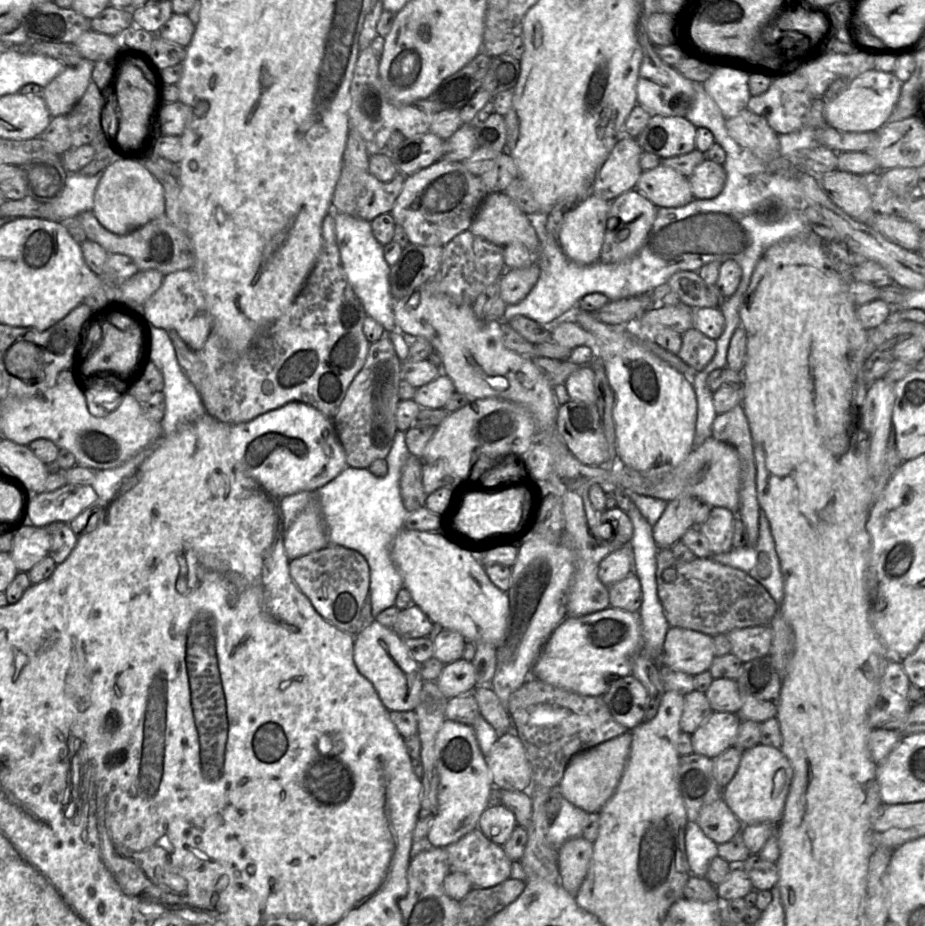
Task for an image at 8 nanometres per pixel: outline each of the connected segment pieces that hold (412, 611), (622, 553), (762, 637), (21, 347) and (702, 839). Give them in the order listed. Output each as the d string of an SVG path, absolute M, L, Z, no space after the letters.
M417 606L401 610L392 629L402 638L420 638L434 634L435 625Z
M631 541L620 549L611 552L599 565L598 577L607 587L634 573L634 552Z
M769 625L734 629L726 634L731 653L743 663L770 653L773 630Z
M16 342L6 352L4 364L11 375L28 379L35 376L41 366L41 350L32 342Z
M688 821L686 825L685 849L691 874L705 878L710 861L718 854L718 846L704 834L697 822Z

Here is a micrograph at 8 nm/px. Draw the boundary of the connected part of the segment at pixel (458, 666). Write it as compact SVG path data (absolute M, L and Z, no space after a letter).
M462 658L446 664L435 682L447 699L471 693L477 686L474 665Z

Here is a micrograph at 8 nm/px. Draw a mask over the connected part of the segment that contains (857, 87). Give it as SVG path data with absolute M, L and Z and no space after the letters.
M868 70L855 79L835 99L824 102L827 125L846 132L876 132L887 123L900 96L902 82L894 73Z

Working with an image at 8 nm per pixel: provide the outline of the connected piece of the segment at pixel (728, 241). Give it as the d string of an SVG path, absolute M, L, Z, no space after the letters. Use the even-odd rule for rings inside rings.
M693 82L693 89L695 101L685 118L697 128L706 127L711 130L715 142L725 150L726 160L723 166L726 183L722 192L712 199L694 198L681 207L658 208L656 219L641 249L618 263L604 263L599 260L591 265L583 265L572 261L566 256L557 239L547 231L544 215L528 215L543 252L540 277L522 301L506 306L503 321L508 322L515 316L524 316L539 324L551 323L577 306L578 301L587 294L599 292L606 295L610 301L650 294L655 288L666 284L676 272L698 271L705 264L714 261L736 261L742 269L742 278L735 294L720 306L725 318L725 329L716 340L716 354L705 369L691 377L697 399L696 447L711 436L712 425L718 415L713 404L713 393L707 385L707 377L714 370L726 367L731 338L741 325L740 307L757 263L769 247L780 241L822 240L809 230L801 215L803 209L810 206L807 205L796 179L773 169L733 140L727 132L725 117L706 92L703 83ZM772 211L779 213L779 218L768 219L768 214Z

